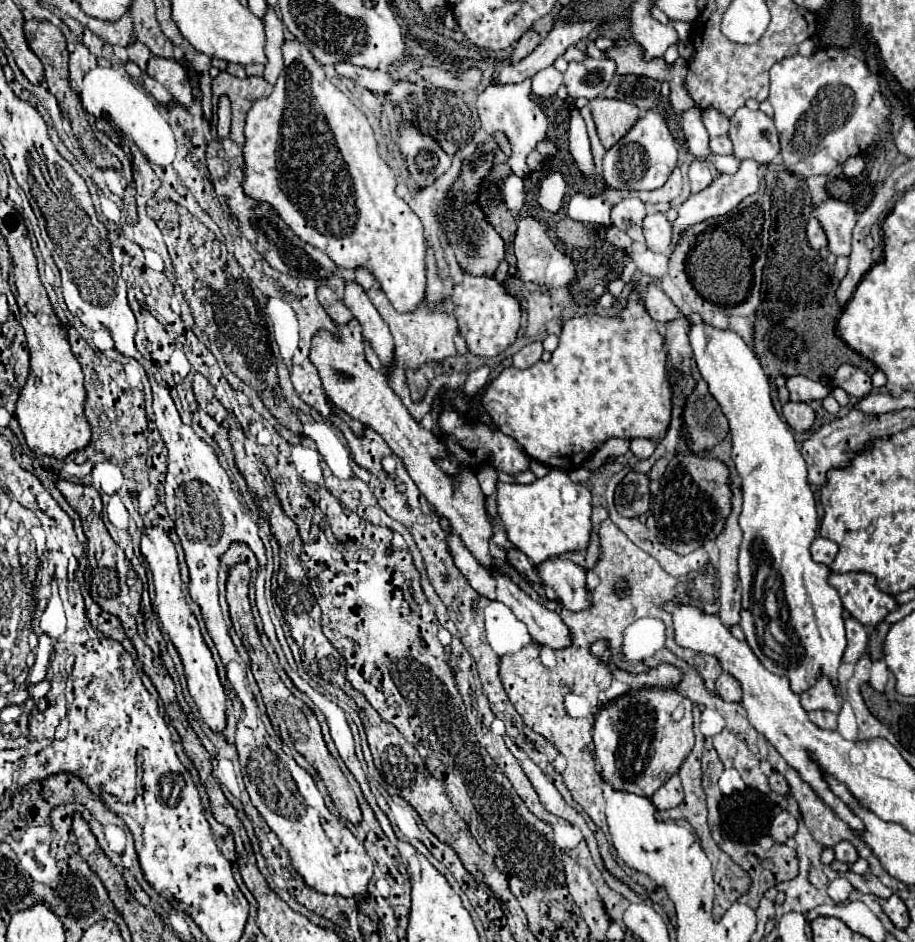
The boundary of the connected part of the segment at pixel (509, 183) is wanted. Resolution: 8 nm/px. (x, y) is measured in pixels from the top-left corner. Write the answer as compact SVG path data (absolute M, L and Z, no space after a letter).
M508 175L504 181L504 201L510 211L518 211L524 205L524 185L522 179L516 175Z

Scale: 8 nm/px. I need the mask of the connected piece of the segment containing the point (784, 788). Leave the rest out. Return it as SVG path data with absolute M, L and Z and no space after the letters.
M774 771L774 773L768 777L768 781L770 781L770 789L772 789L772 791L776 791L776 793L780 793L780 795L788 795L788 793L790 793L788 781L786 781L780 773Z

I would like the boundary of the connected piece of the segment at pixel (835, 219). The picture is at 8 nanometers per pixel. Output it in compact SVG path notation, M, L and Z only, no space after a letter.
M826 199L814 207L812 215L820 221L828 237L828 249L834 255L850 255L850 239L856 225L854 209L844 201Z

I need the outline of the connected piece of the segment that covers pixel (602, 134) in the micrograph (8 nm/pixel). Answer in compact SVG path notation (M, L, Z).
M596 97L590 101L590 111L598 129L598 137L606 149L614 147L638 121L638 107L618 101Z

